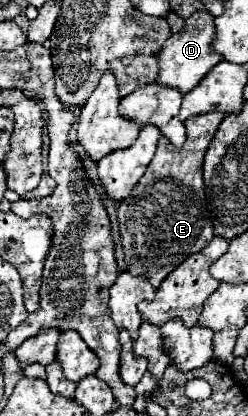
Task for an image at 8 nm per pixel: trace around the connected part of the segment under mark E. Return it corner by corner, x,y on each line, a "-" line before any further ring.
223,111
189,117
185,121
187,139
179,149
161,137
143,179
133,187
133,195
117,207
127,269
133,275
147,275
155,289
181,259
201,251
213,239
213,223
209,223
203,185
203,157
223,117

